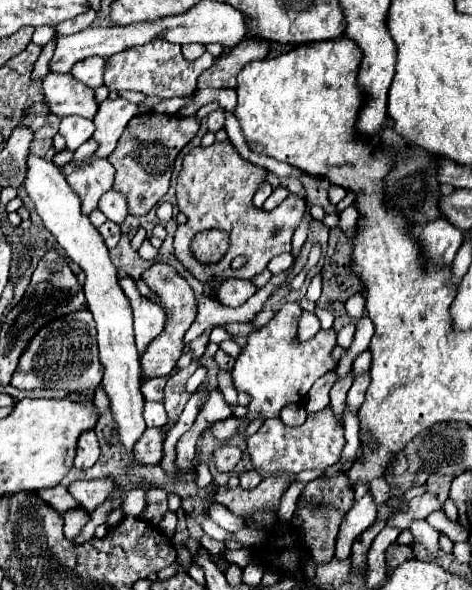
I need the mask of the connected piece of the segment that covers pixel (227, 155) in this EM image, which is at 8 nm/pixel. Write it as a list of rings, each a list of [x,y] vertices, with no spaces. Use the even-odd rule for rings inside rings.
[[[229,141],[213,143],[211,147],[195,147],[183,159],[183,169],[177,177],[177,207],[187,217],[187,223],[179,225],[175,231],[175,239],[173,239],[175,259],[203,285],[209,283],[213,299],[217,299],[215,293],[225,279],[231,277],[253,279],[257,273],[261,273],[267,267],[267,263],[275,255],[291,251],[291,235],[297,229],[307,209],[305,199],[289,195],[273,211],[257,209],[251,203],[251,199],[257,187],[265,181],[265,173],[267,173],[265,169],[241,159]],[[205,229],[221,229],[227,231],[231,237],[227,255],[215,265],[201,265],[189,253],[191,239],[195,237],[195,233]],[[237,255],[245,255],[249,261],[241,269],[231,269],[231,261]]]

